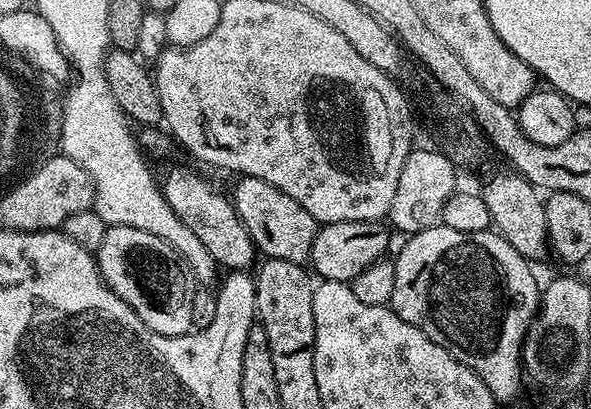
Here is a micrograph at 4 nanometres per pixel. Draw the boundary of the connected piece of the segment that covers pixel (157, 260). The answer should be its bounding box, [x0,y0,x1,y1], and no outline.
[94,225,195,337]

